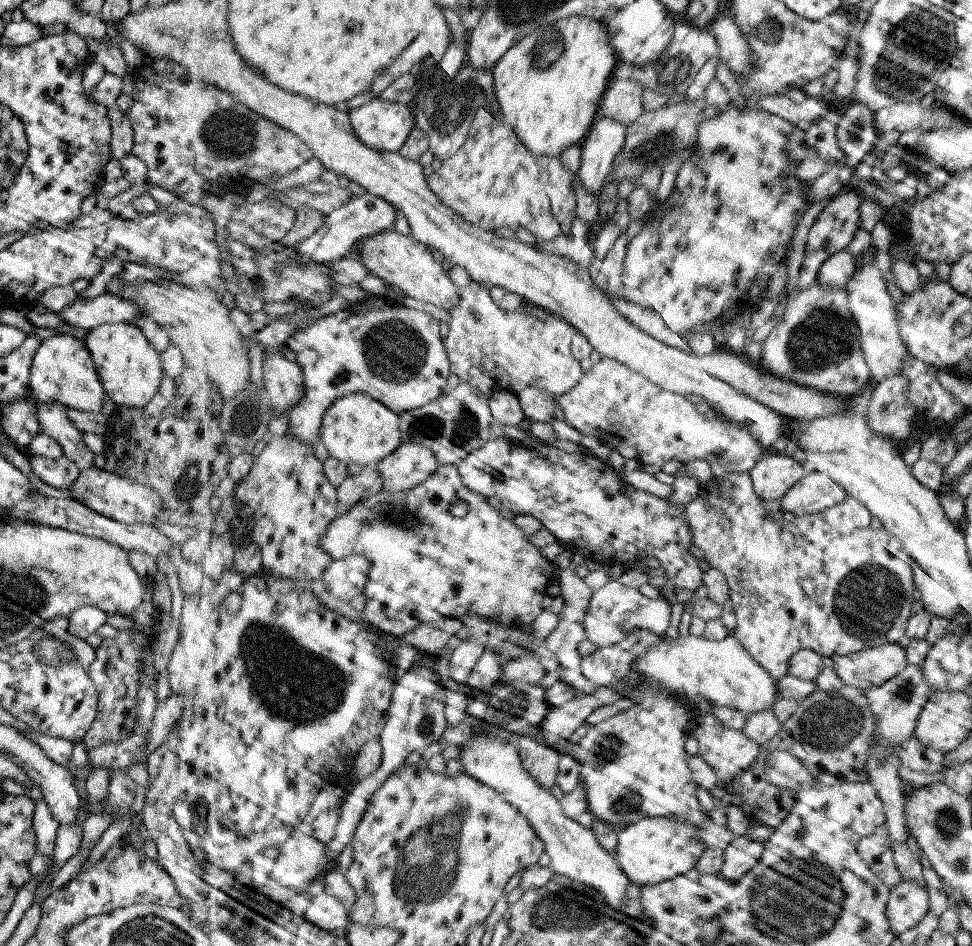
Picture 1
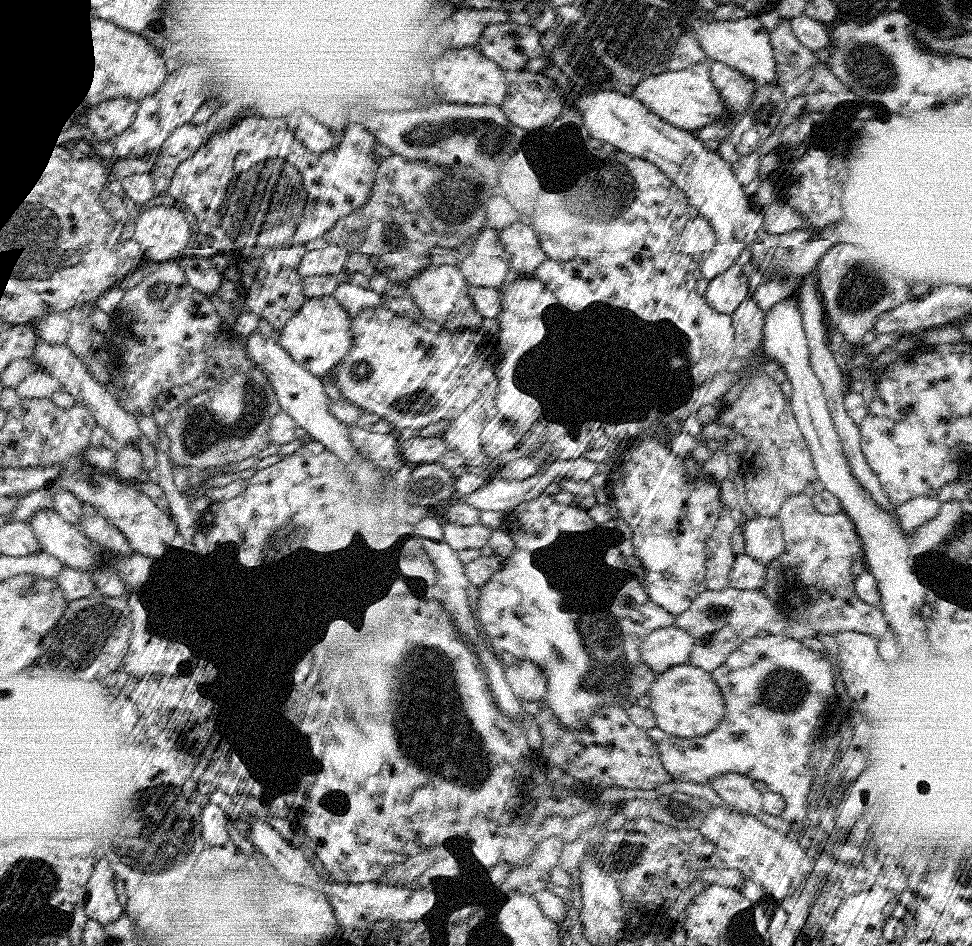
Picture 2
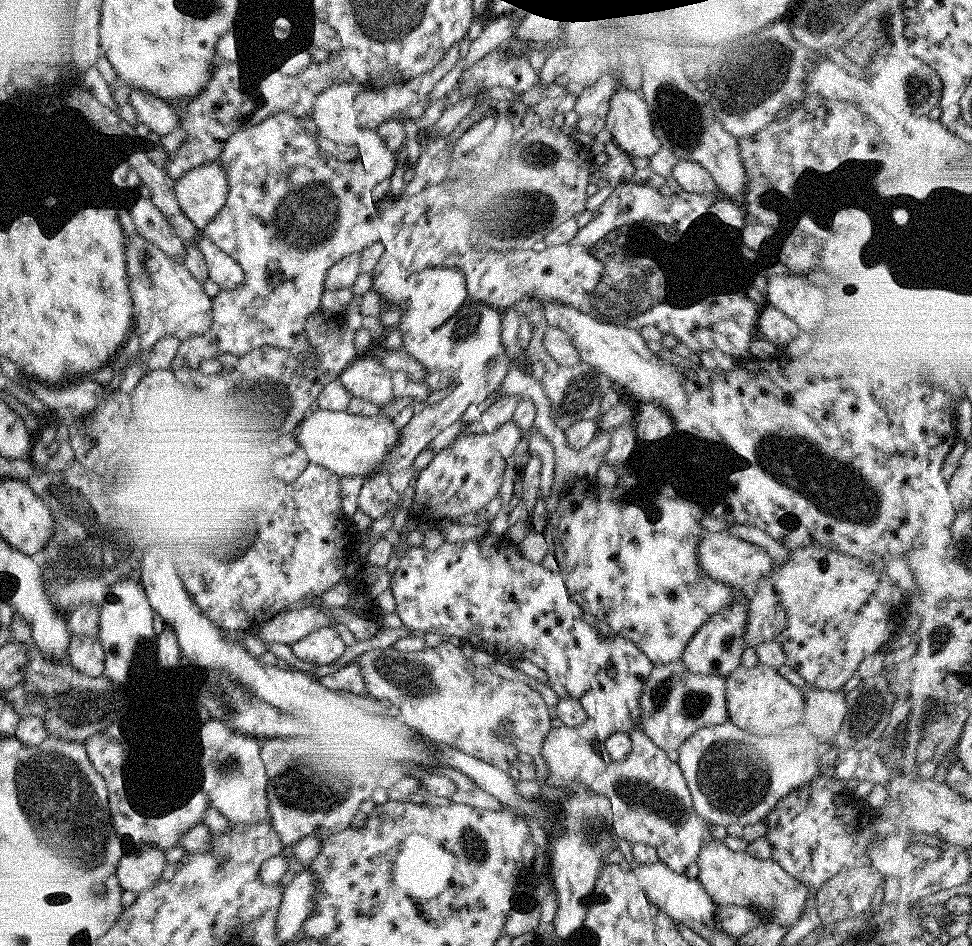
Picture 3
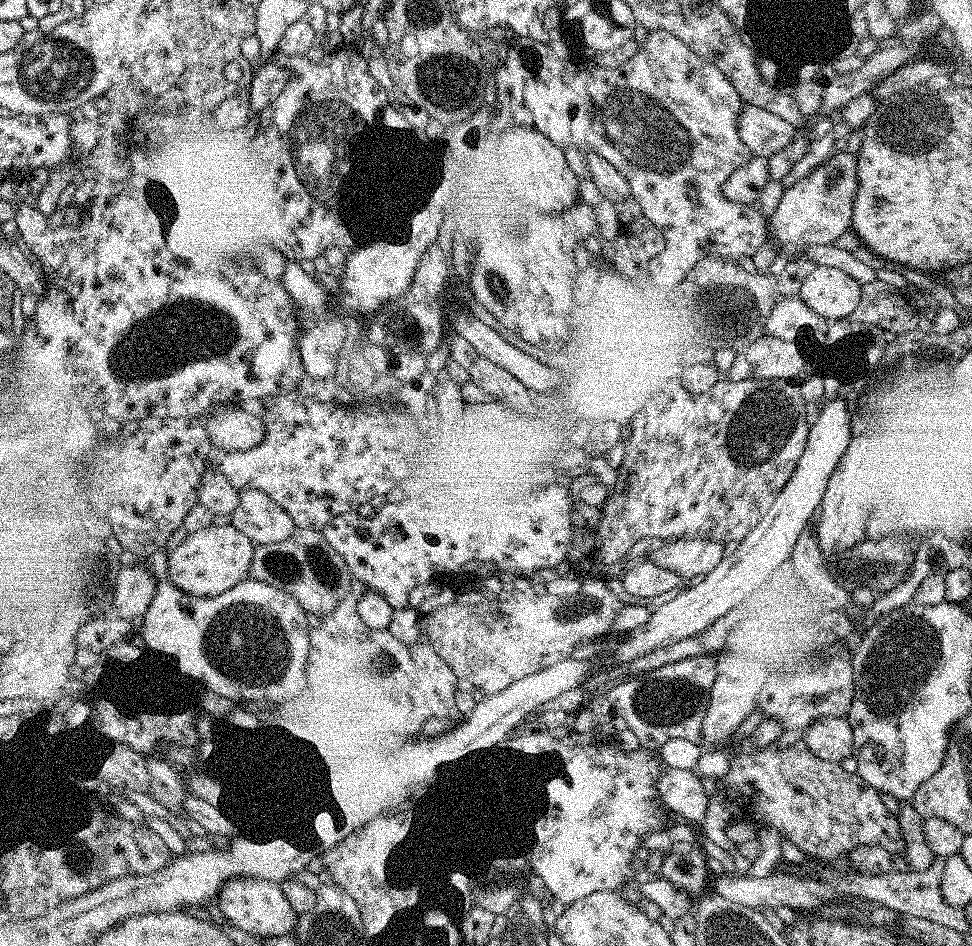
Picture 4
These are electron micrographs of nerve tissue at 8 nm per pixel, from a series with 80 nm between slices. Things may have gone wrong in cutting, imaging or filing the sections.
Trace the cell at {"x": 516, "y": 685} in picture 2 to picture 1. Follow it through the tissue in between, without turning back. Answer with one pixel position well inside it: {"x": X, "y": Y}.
{"x": 347, "y": 577}

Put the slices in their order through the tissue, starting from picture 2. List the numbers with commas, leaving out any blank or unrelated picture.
2, 1, 4, 3

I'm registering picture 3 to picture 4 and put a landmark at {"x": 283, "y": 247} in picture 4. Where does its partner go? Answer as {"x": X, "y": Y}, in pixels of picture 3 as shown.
{"x": 711, "y": 343}

